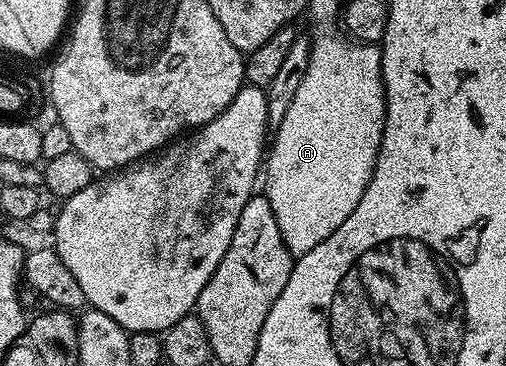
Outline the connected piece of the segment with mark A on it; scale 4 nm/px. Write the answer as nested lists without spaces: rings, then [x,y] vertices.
[[[321,33],[311,41],[311,59],[295,99],[283,115],[283,123],[271,137],[271,148],[263,165],[264,197],[275,211],[279,235],[294,258],[302,257],[311,247],[319,247],[341,226],[343,219],[359,207],[363,191],[377,166],[385,126],[385,84],[381,81],[381,51],[377,45],[354,43],[344,36]]]

